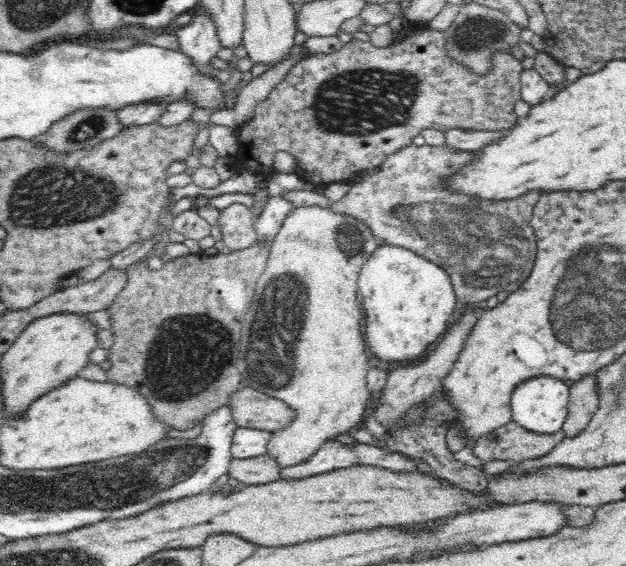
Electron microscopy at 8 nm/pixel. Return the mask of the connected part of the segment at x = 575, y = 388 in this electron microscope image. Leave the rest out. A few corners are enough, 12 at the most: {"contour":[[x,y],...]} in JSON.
{"contour":[[598,377],[570,386],[565,436],[586,429],[599,406]]}

